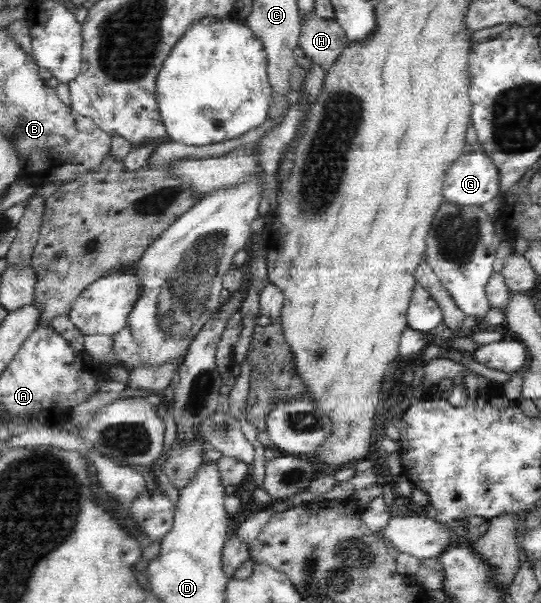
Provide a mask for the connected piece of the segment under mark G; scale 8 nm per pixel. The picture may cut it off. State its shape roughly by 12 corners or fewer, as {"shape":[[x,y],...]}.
{"shape":[[478,147],[453,162],[443,203],[483,207],[500,174]]}

